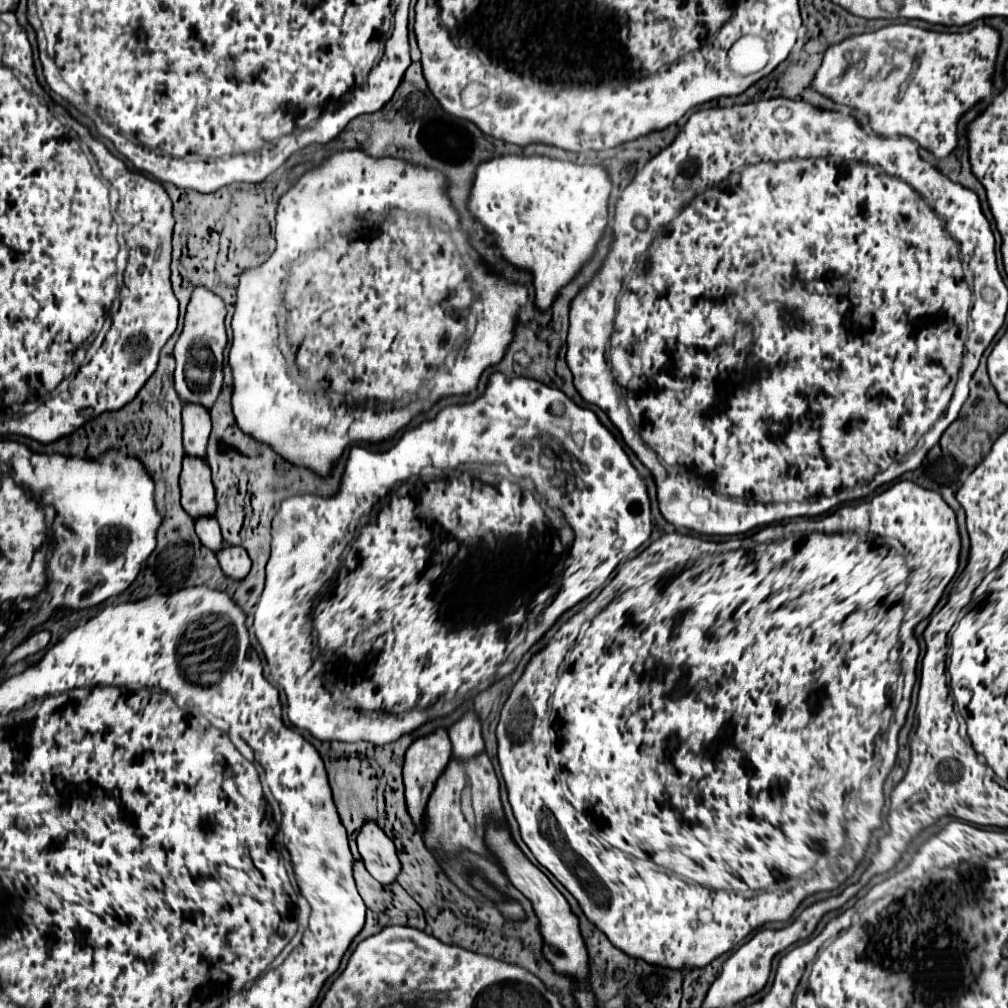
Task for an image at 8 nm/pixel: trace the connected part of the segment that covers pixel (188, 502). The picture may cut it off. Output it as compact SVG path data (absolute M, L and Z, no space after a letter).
M183 458L181 506L193 518L215 514L215 488L211 484L211 468L203 458Z

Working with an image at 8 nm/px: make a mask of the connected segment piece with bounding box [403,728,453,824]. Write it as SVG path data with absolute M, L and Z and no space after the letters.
M437 728L435 732L423 736L423 738L417 738L405 752L405 764L403 764L403 778L405 778L405 798L407 798L407 808L409 808L409 814L411 818L419 824L421 822L421 816L425 812L425 806L427 806L427 798L439 778L439 774L447 768L449 760L451 760L451 740L449 740L449 734L445 728Z

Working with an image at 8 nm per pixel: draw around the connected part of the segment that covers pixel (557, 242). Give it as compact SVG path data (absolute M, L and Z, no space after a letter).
M501 156L483 162L475 172L469 208L473 216L495 236L503 256L519 268L533 272L535 304L541 310L551 308L557 292L591 258L595 242L601 240L607 226L607 198L613 184L599 164L575 164L551 160L547 156Z

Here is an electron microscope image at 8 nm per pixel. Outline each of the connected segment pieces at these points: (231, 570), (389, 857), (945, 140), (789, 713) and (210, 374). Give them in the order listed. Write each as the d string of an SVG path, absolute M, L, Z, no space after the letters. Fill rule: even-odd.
M225 546L217 552L217 560L221 564L221 570L239 580L239 578L245 578L247 572L251 570L251 560L247 556L247 552L241 548L241 546Z
M367 820L363 824L357 844L369 874L385 884L395 882L397 874L401 872L401 862L397 858L393 840L377 826L377 822Z
M909 23L904 24L891 24L885 26L881 30L875 30L875 32L867 32L867 34L859 34L859 36L851 36L847 40L843 40L841 44L835 44L831 46L827 52L825 52L825 58L823 58L823 64L821 68L817 70L815 74L815 80L813 80L813 90L817 90L819 94L831 98L833 102L837 104L845 104L849 108L857 108L857 110L863 110L869 114L871 118L871 128L881 134L881 136L907 136L907 138L913 138L915 142L919 142L921 148L933 152L937 158L945 158L955 146L957 146L957 120L963 112L967 112L973 104L977 104L979 100L983 100L985 96L991 94L991 72L993 72L993 66L995 66L995 58L997 58L997 46L999 46L999 34L989 28L989 26L975 26L973 30L969 32L931 32L931 30L921 30L921 28Z
M903 480L903 482L897 482L897 484L895 484L895 486L891 486L891 488L889 488L889 490L885 490L885 492L881 492L881 494L877 494L877 496L875 496L875 498L873 498L873 500L871 500L871 502L863 502L863 504L859 504L859 506L843 506L843 508L839 508L839 510L837 510L837 512L833 512L833 514L829 514L829 516L823 516L823 518L817 518L817 520L793 520L793 522L787 522L787 524L775 524L775 526L767 526L767 528L761 528L761 530L759 530L759 532L757 532L757 536L747 536L747 538L743 538L743 540L729 540L729 542L709 542L709 540L701 540L701 538L697 538L697 536L683 536L683 534L671 534L671 536L663 536L663 538L665 538L665 542L667 542L667 540L669 540L669 542L675 542L675 548L673 548L673 550L665 550L665 552L663 552L663 554L659 554L659 540L657 540L657 542L655 542L655 546L657 546L657 548L655 548L655 578L643 578L643 576L641 576L641 578L613 578L613 580L611 580L611 582L609 582L609 584L607 584L607 586L605 586L605 588L603 588L603 590L601 590L601 594L599 594L599 596L597 596L597 598L593 598L593 600L591 600L591 602L587 602L587 604L585 604L585 606L583 606L583 608L581 608L581 610L579 610L579 612L577 612L577 614L575 614L575 616L571 616L571 618L569 618L569 620L567 620L567 622L563 622L563 624L561 624L561 626L559 626L559 628L557 628L557 632L555 632L555 634L553 634L553 638L551 638L551 640L549 640L549 642L547 642L547 644L545 644L545 646L543 646L543 648L541 648L541 650L539 650L539 652L537 652L537 654L533 654L533 656L531 656L531 660L529 660L529 664L527 664L527 668L525 668L525 672L523 672L523 674L521 674L521 678L519 678L519 680L517 680L517 682L515 682L515 686L513 686L513 690L511 690L511 694L509 694L509 698L507 698L507 702L505 702L505 704L503 704L503 710L501 710L501 720L499 720L499 724L497 724L497 742L499 742L499 764L501 764L501 772L503 772L503 778L505 778L505 784L507 784L507 790L509 790L509 802L511 802L511 806L513 806L513 812L515 812L515 818L517 818L517 822L519 822L519 828L521 828L521 836L523 836L523 840L525 840L525 844L527 844L527 846L529 846L529 848L531 848L531 852L533 852L533 854L535 854L535 858L537 858L537 860L539 860L539 864L541 864L541 866L545 866L545 868L547 868L547 870L549 870L549 872L551 872L551 874L553 874L553 876L555 876L555 878L557 878L557 880L559 880L559 882L561 882L561 884L563 884L563 886L565 886L565 888L567 888L567 890L569 890L569 892L571 892L571 894L573 894L573 896L575 896L575 898L577 898L577 902L579 902L579 904L581 904L581 908L583 908L583 912L585 912L585 916L587 916L587 918L589 918L589 922L593 922L593 924L595 924L595 926L597 926L597 928L599 928L599 930L601 930L601 932L603 932L603 934L605 934L605 936L607 936L607 938L609 938L609 940L611 940L611 942L613 942L613 944L615 944L615 946L617 946L617 948L619 948L619 950L621 950L621 952L625 952L625 954L627 954L627 956L631 956L631 958L639 958L639 960L643 960L643 962L647 962L647 964L653 964L653 966L665 966L665 968L671 968L671 970L681 970L681 972L685 972L685 970L693 970L693 968L705 968L705 966L707 966L707 964L711 964L711 962L713 962L713 960L715 960L715 958L719 958L719 956L721 956L721 954L725 954L725 952L729 952L729 950L731 950L731 948L733 948L733 946L737 946L737 944L739 944L739 942L741 942L741 940L743 940L743 938L745 938L745 936L747 936L747 934L751 934L751 932L753 932L753 930L757 930L757 928L761 928L761 926L763 926L763 924L767 924L767 922L785 922L785 920L789 920L789 918L791 918L791 916L793 916L793 912L795 912L795 910L797 910L797 906L799 906L799 904L801 904L801 902L803 902L803 900L805 900L805 898L807 898L807 896L811 896L811 894L815 894L815 892L829 892L829 890L833 890L833 888L839 888L839 886L841 886L841 884L843 884L843 882L845 882L845 880L847 880L847 878L849 878L849 876L851 876L851 874L853 874L853 870L855 870L855 866L857 866L857 864L859 864L859 862L861 862L861 860L863 860L863 856L865 856L865 850L867 850L867 848L869 848L869 842L871 842L871 834L873 834L873 830L875 830L875 828L879 828L879 826L883 826L883 804L885 804L885 794L883 794L883 784L885 784L885 778L887 778L887 774L889 774L889 772L891 772L891 770L893 770L893 767L894 767L894 766L895 766L895 763L896 763L896 759L897 759L897 752L898 752L898 748L899 748L899 745L898 745L898 734L899 734L899 730L901 730L901 728L902 728L902 727L903 727L903 725L904 725L904 723L905 723L905 720L906 720L906 716L907 716L907 713L908 713L908 710L909 710L909 707L910 707L910 702L911 702L911 700L910 700L910 699L911 699L911 694L912 694L912 690L913 690L913 686L914 686L914 684L915 684L915 680L917 680L917 674L915 674L915 672L917 672L917 658L919 658L919 642L917 642L917 638L915 638L915 634L913 634L913 632L915 632L915 626L917 626L917 624L919 624L919 622L921 622L921 620L925 620L925 618L927 618L927 616L929 616L929 614L931 614L931 612L933 612L933 608L935 608L935 606L937 606L937 602L939 602L939 600L941 600L941 596L943 596L943 592L945 592L945 588L947 588L947 586L949 586L949 582L951 582L951 580L953 580L953 578L955 578L955 574L957 574L957 568L959 568L959 552L961 552L961 536L959 536L959 528L957 528L957 518L955 518L955 512L953 512L953 510L951 510L951 508L949 508L949 504L947 504L947 502L945 502L945 500L943 500L943 498L941 498L941 494L937 494L937 492L933 492L933 490L927 490L927 488L921 488L921 486L919 486L919 484L915 484L915 482L909 482L909 480ZM905 588L907 588L907 596L909 596L909 602L907 602L907 610L905 610L905 608L903 608L903 606L899 606L899 608L895 608L895 604L897 604L897 602L901 602L901 598L903 598L903 594L905 594ZM585 620L591 620L591 626L589 626L589 630L587 630L587 632L585 632L585 636L583 636L583 640L581 640L581 642L577 642L577 644L575 644L575 638L577 638L577 634L579 634L579 628L581 628L581 624L583 624L583 622L585 622ZM901 672L903 672L903 675L904 675L904 688L903 688L903 697L902 697L902 700L901 700L901 701L900 701L900 703L899 703L899 704L898 704L898 705L897 705L897 707L896 707L896 709L895 709L895 712L894 712L894 716L893 716L893 706L891 706L891 702L893 702L893 698L895 698L895 692L893 692L893 684L895 684L895 682L897 682L897 678L899 678L899 674L901 674ZM551 696L553 696L553 704L551 704L551 706L553 706L553 710L555 710L555 714L557 714L557 716L555 716L555 724L553 724L553 730L555 730L555 734L557 734L557 748L559 748L559 770L557 770L557 774L559 774L559 778L557 778L557 774L555 774L555 770L553 770L553 768L551 768L551 764L549 764L549 756L547 756L547 744L545 744L545 740L543 740L543 732L541 732L541 720L543 720L543 718L545 718L545 714L547 714L547 702L549 702L549 698L551 698ZM885 728L887 728L887 743L888 743L888 746L887 746L887 752L885 752L885 753L883 753L883 754L882 754L882 756L877 756L877 750L875 750L875 748L877 748L877 744L875 744L875 740L877 740L877 736L879 736L879 734L881 734L881 730L885 730ZM573 808L575 808L575 810L577 810L577 812L581 812L581 814L585 814L585 816L587 816L587 820L591 820L591 822L593 822L593 826L595 826L595 828L597 828L597 836L593 836L593 834L591 834L591 832L589 832L589 830L585 830L585 828L581 828L581 824L579 824L579 822L577 822L577 818L575 818L575 810L573 810ZM671 856L673 856L673 858L675 858L675 874L671 874L671 872L667 872L667 868L665 868L665 866L663 866L663 864L665 864L665 858L667 858L667 860L669 860L669 858L671 858ZM811 870L814 870L814 876L813 876L813 878L807 878L807 874L811 874ZM801 876L803 876L803 878L807 878L807 880L803 880L803 882L799 882L799 884L797 884L797 886L793 886L793 888L791 888L791 890L775 890L775 894L771 894L771 892L767 892L767 894L763 894L763 892L765 892L765 890L767 890L767 888L769 888L769 886L771 886L771 884L781 884L781 882L787 882L787 880L799 880L799 878L801 878ZM747 890L763 890L763 892L759 892L759 894L757 894L757 896L753 896L753 898L743 898L743 896L741 896L741 894L743 894L743 892L747 892Z
M197 286L191 294L185 322L181 336L175 344L173 356L177 362L175 368L175 388L181 396L183 402L197 402L203 404L205 408L211 408L215 398L219 396L221 384L223 384L223 348L227 344L227 334L225 334L225 320L227 308L221 296L211 292L205 286Z

